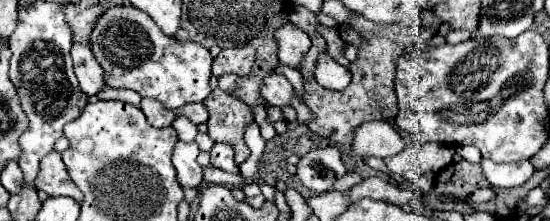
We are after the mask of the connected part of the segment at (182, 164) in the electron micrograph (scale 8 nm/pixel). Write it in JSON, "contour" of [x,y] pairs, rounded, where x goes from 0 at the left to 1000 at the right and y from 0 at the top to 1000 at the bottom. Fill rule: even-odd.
{"contour":[[[324,647],[313,701],[313,738],[320,756],[324,783],[324,819],[331,846],[345,846],[364,864],[364,837],[371,819],[367,792],[367,756],[360,747],[356,710],[360,710],[360,656],[356,647]]]}

